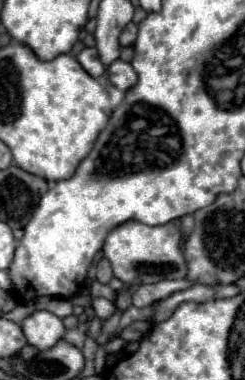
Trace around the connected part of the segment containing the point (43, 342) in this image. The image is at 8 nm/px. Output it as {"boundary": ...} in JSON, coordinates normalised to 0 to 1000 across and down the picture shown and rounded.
{"boundary":[[[135,818],[94,839],[86,861],[102,892],[151,918],[200,918],[265,882],[257,845],[200,818]]]}

